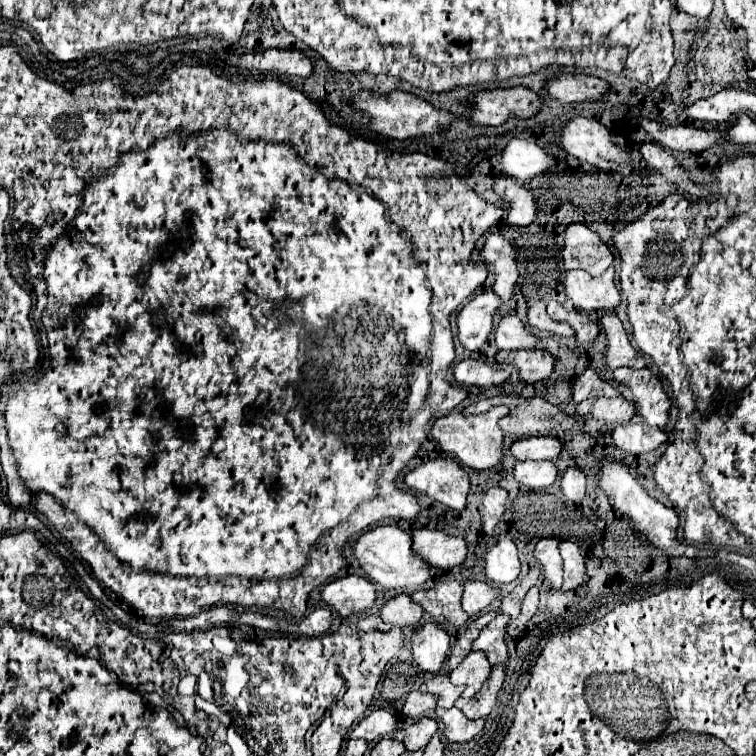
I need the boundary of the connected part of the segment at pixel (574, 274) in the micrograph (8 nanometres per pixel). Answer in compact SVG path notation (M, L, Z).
M614 266L602 276L592 276L586 270L570 270L564 280L564 294L574 310L582 312L608 312L620 302L614 286Z

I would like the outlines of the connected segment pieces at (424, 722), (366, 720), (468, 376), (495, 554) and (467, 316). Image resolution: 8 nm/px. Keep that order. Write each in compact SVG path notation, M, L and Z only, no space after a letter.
M422 716L420 720L416 720L414 724L410 724L404 730L398 730L394 734L394 740L402 742L408 750L422 750L426 748L430 736L438 730L438 724L432 716Z
M374 710L364 716L358 726L350 732L350 738L362 738L366 742L378 740L396 728L396 716L386 710Z
M468 358L454 366L454 380L464 386L478 386L478 388L492 388L500 386L510 376L504 368L492 368L482 360Z
M500 534L498 542L484 554L484 576L492 584L506 584L516 580L520 574L520 560L516 544L510 534Z
M490 290L474 296L456 316L458 326L458 338L460 344L470 350L478 352L484 342L488 340L488 334L492 330L492 316L500 306L500 298L496 298Z

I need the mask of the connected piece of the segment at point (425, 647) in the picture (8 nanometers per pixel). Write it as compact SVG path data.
M428 622L414 630L410 644L412 644L414 660L420 666L420 670L438 672L448 656L450 636L438 624Z

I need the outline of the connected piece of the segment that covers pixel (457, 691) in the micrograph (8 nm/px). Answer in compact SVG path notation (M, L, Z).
M434 674L432 678L424 680L424 682L420 684L420 690L422 690L422 692L436 694L440 708L450 708L450 706L454 706L456 698L462 694L462 688L460 688L460 686L454 686L454 684L448 680L446 674Z

